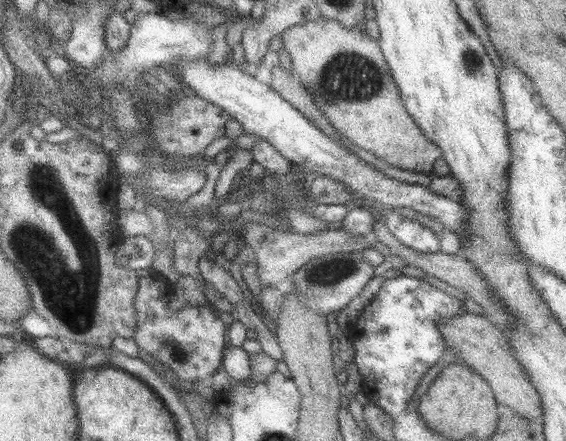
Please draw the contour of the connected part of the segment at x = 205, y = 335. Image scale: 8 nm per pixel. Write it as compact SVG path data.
M151 274L141 278L140 293L137 297L138 329L134 337L140 351L151 353L162 363L175 369L186 383L216 375L224 369L226 350L229 348L229 327L220 319L216 308L204 305L189 305L177 311L172 309L170 298L175 294L174 285Z

